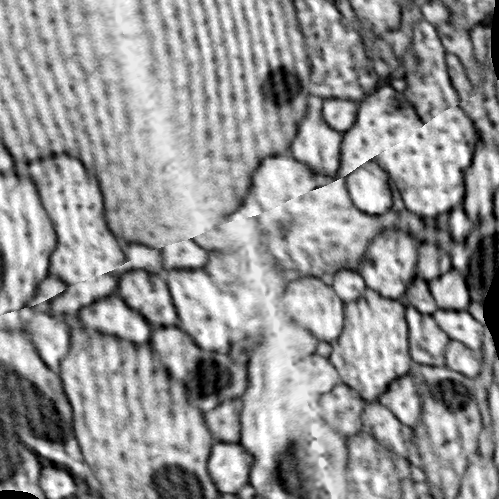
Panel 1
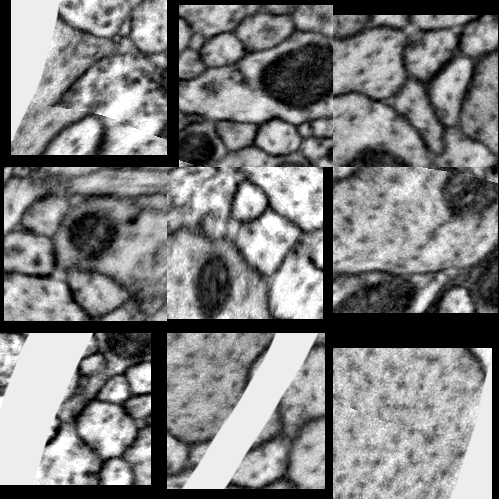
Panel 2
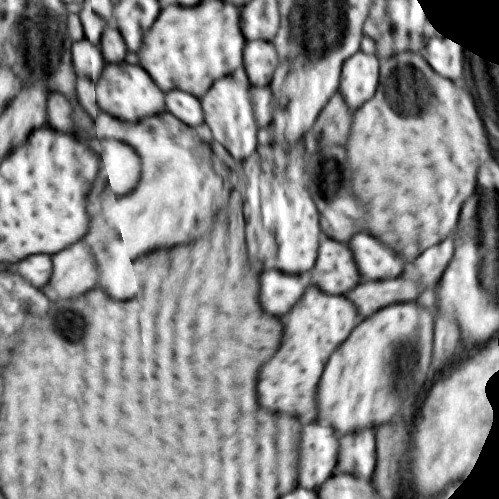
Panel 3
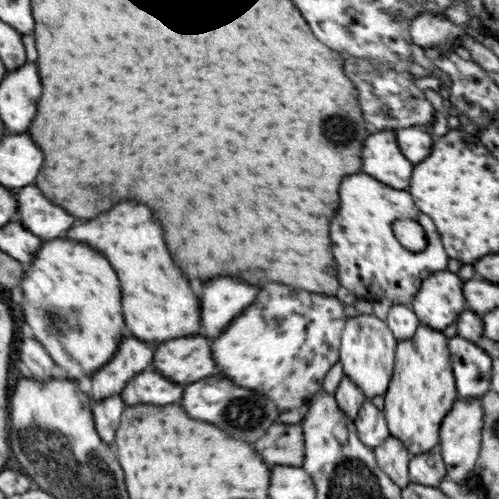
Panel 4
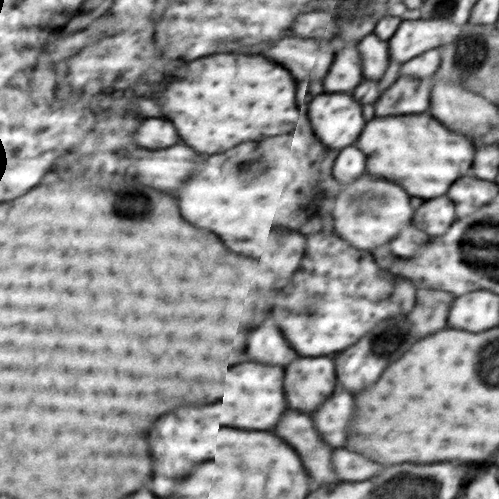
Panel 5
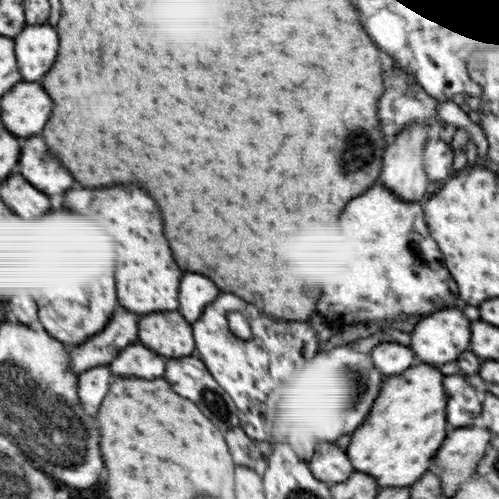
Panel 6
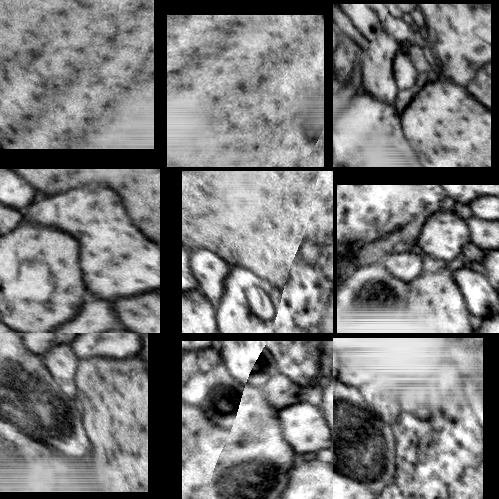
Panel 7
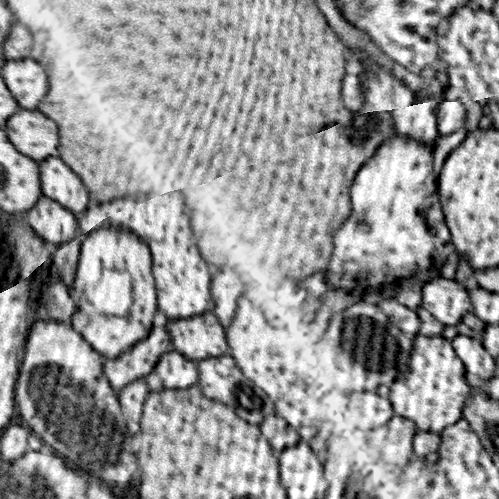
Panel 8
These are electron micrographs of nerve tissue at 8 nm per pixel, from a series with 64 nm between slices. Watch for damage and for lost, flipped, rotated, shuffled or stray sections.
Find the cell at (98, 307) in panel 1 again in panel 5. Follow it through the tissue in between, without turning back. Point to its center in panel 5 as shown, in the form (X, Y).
(333, 418)

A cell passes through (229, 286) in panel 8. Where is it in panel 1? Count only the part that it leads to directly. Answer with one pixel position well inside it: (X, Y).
(183, 253)

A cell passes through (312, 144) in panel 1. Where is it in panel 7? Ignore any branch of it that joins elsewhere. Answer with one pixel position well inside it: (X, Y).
(379, 80)

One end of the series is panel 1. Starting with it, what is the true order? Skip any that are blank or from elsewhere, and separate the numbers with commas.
1, 2, 3, 4, 5, 6, 7, 8

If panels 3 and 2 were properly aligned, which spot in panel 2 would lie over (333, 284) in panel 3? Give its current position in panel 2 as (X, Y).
(414, 59)

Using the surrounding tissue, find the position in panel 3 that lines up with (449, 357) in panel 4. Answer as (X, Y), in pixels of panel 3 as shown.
(147, 42)

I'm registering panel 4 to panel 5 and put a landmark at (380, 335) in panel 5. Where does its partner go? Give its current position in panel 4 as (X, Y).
(245, 406)

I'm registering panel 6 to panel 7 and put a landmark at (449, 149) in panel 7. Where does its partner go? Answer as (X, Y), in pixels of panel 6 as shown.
(477, 255)

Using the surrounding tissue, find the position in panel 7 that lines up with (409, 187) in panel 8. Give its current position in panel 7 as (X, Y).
(379, 133)

